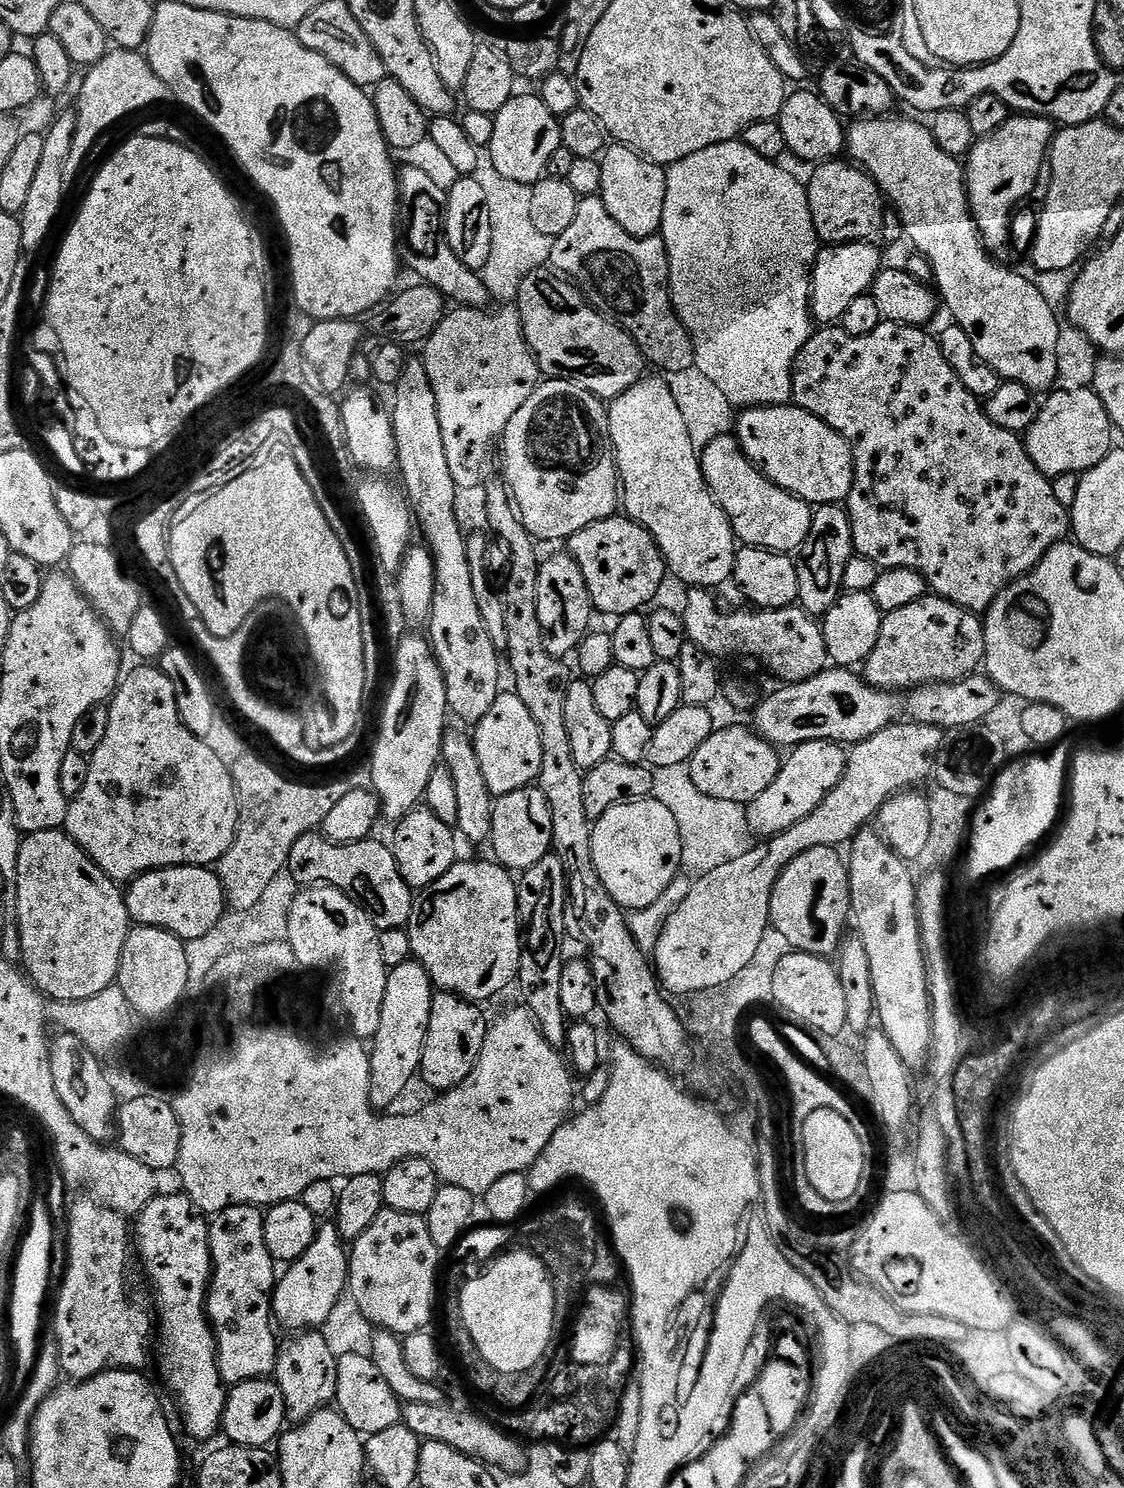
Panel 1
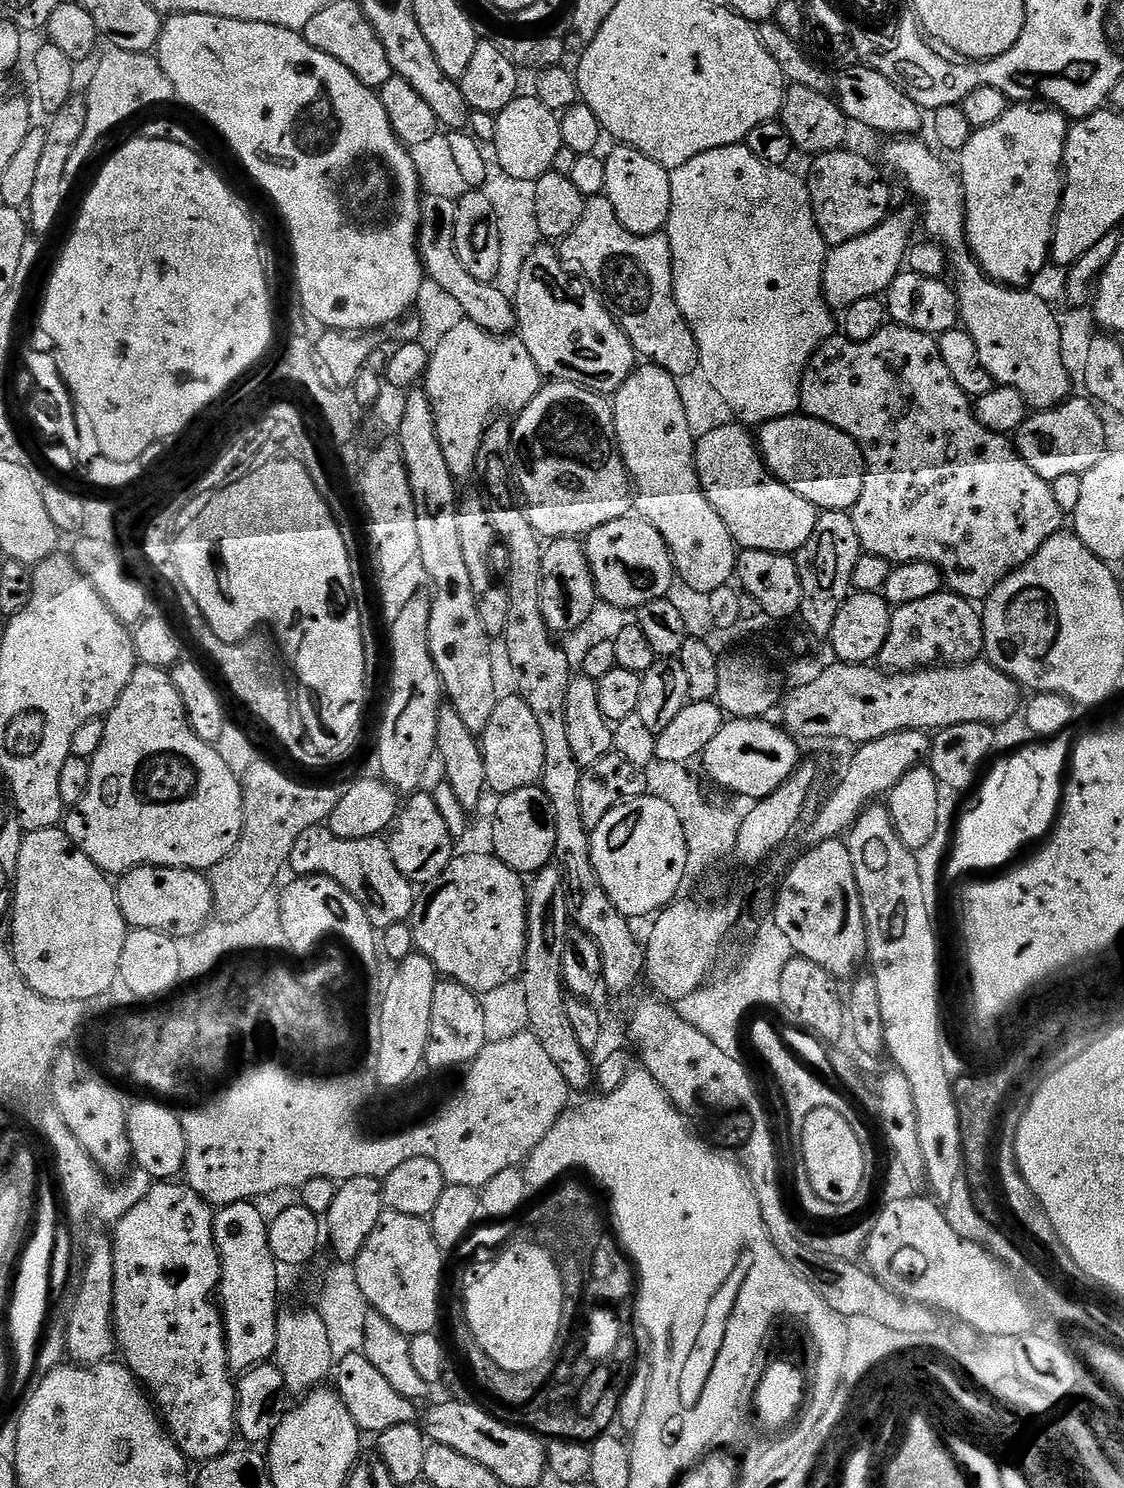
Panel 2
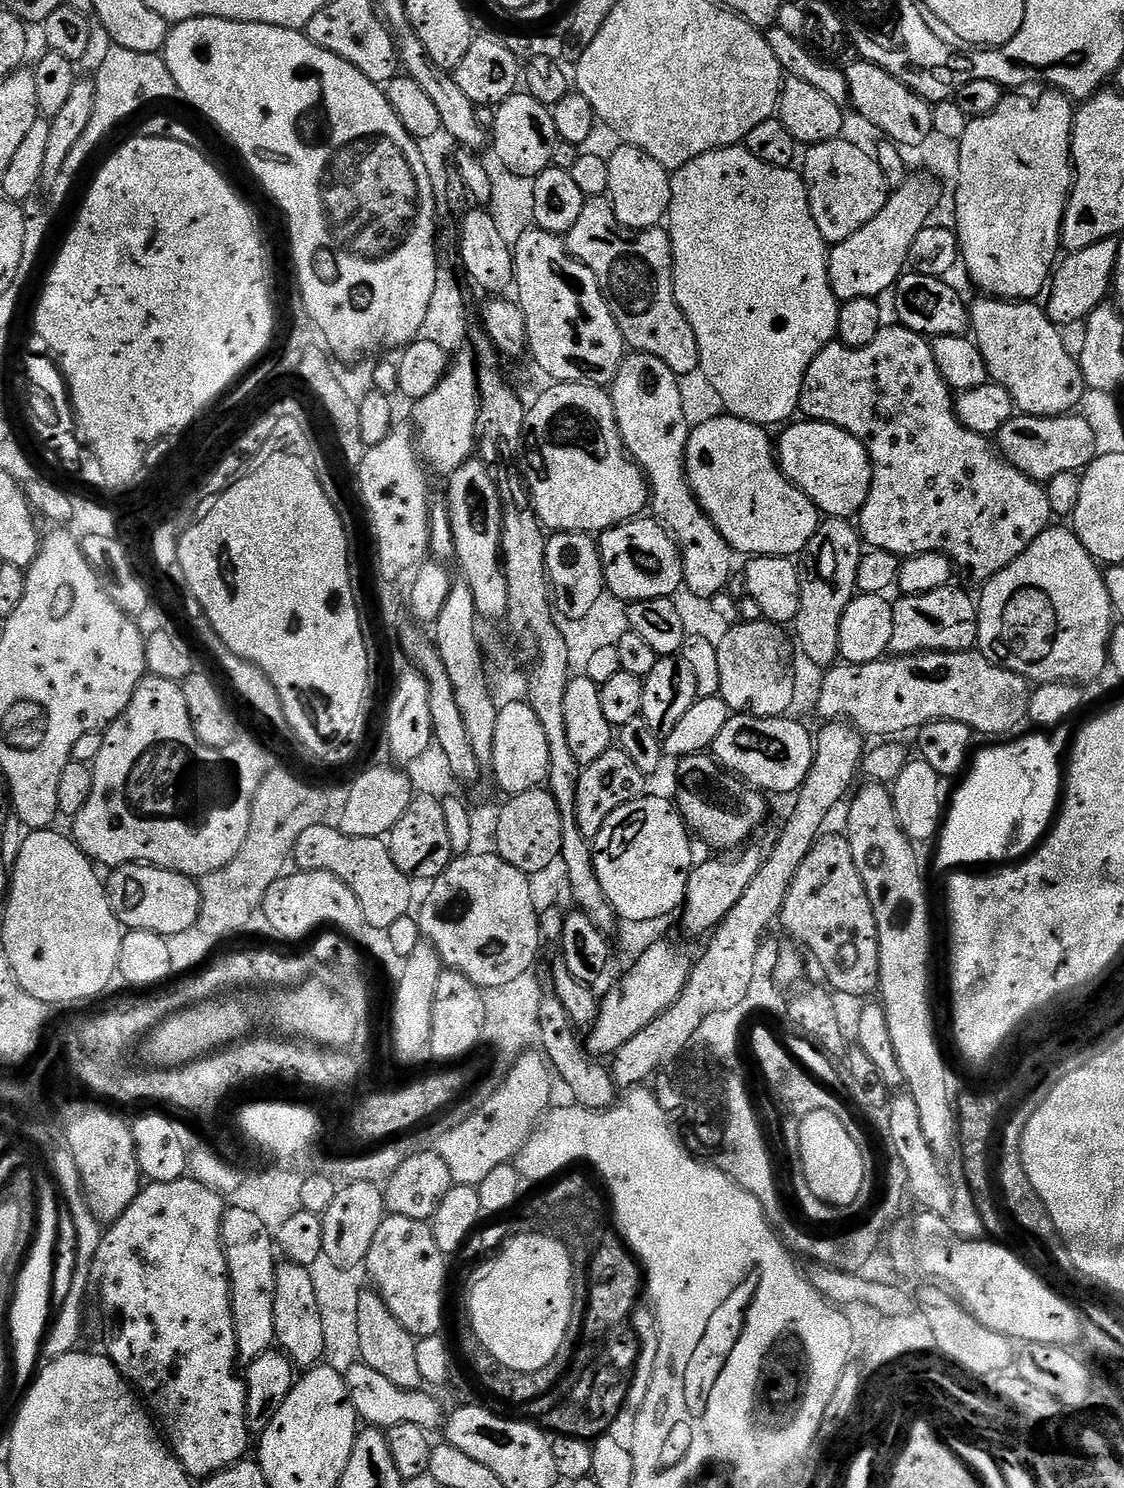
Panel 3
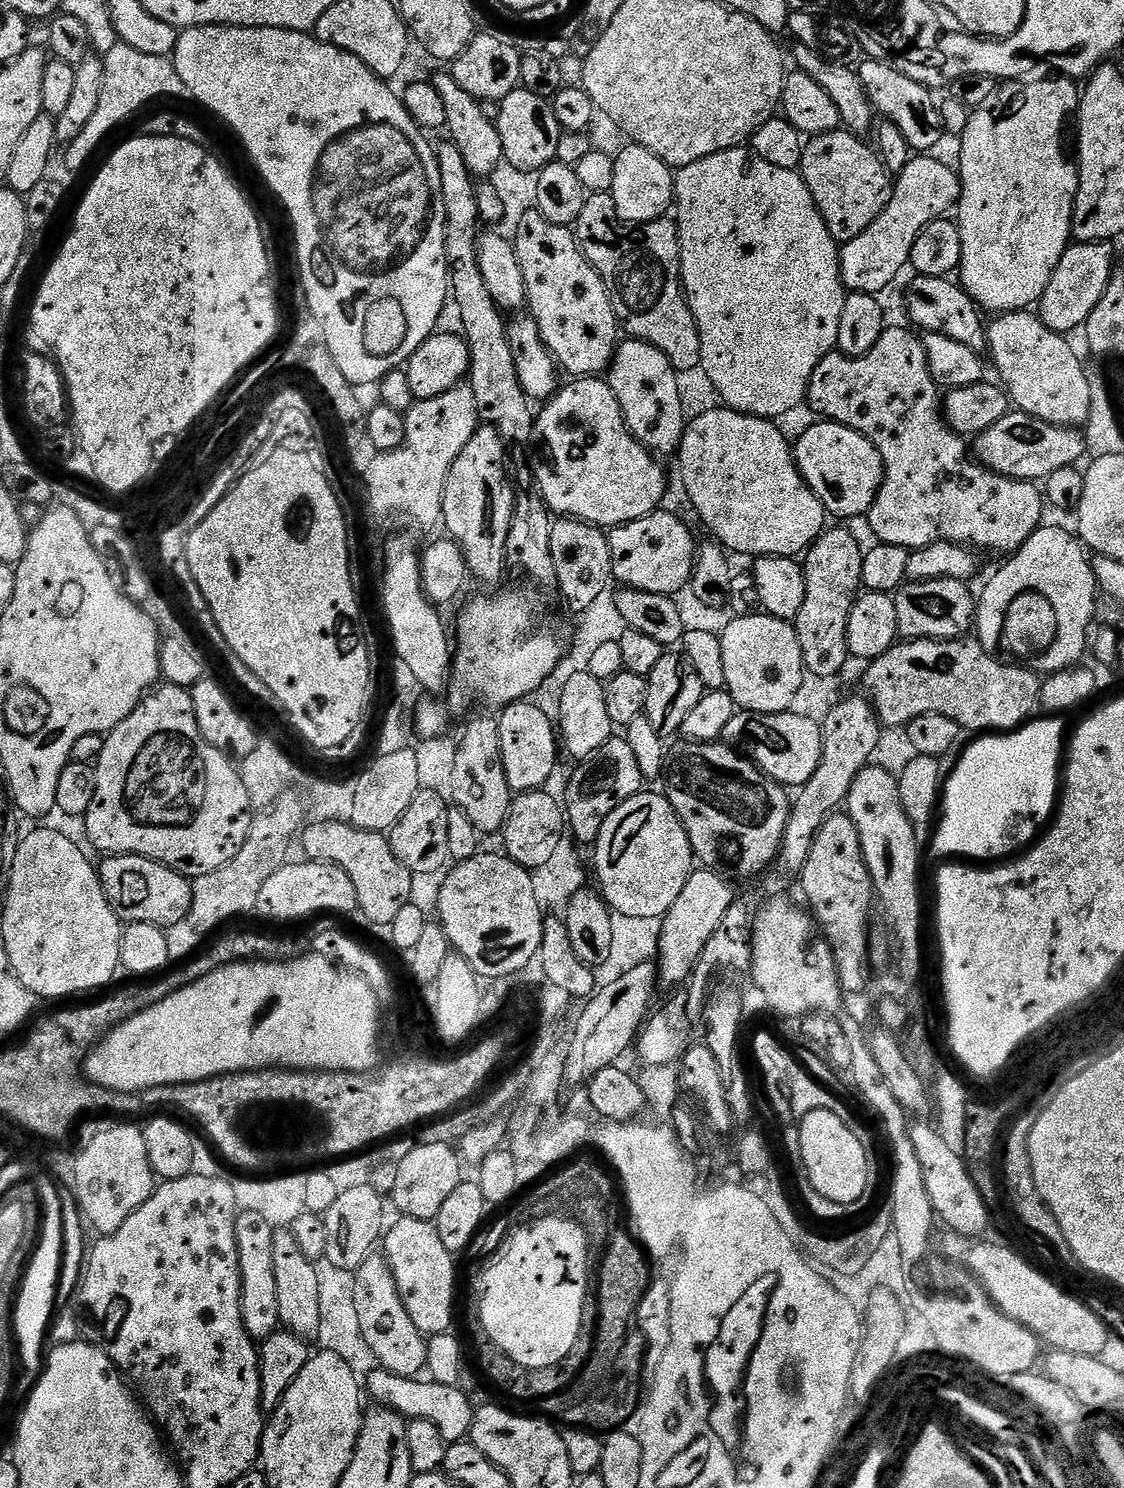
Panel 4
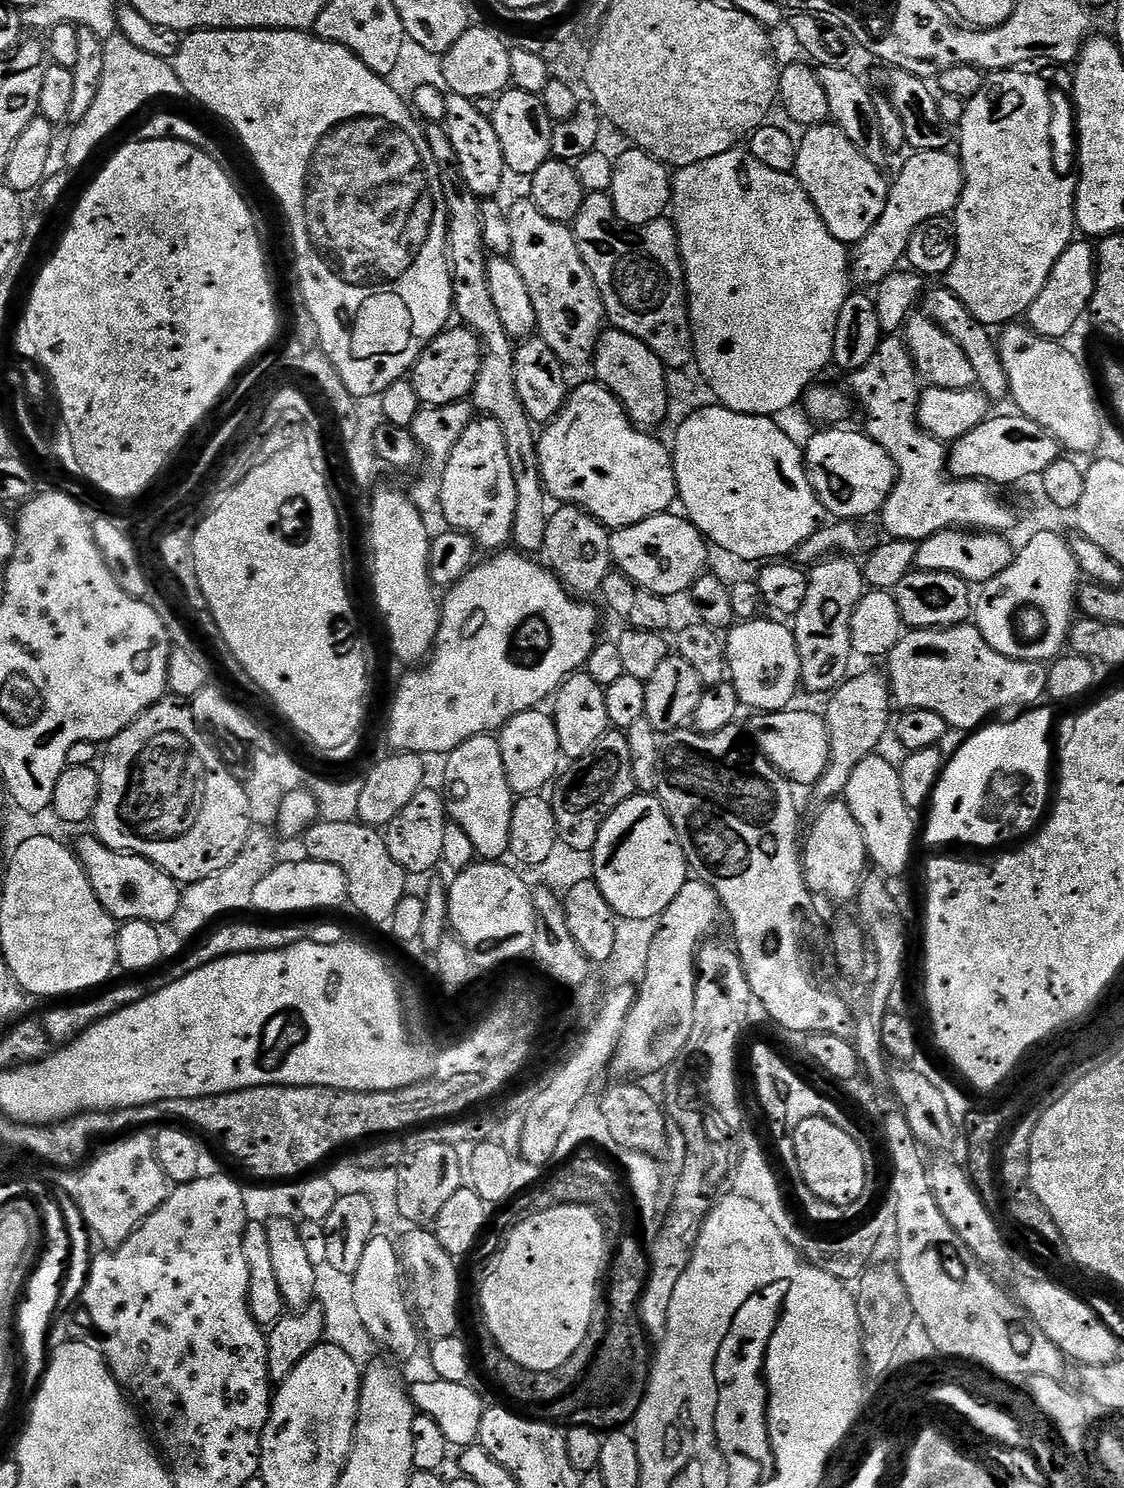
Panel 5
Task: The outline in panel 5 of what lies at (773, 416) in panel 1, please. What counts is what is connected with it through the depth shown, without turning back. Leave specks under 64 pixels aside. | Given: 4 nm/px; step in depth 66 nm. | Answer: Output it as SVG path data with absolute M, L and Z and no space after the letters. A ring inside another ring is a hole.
M828 426L806 443L804 463L808 465L808 477L824 503L829 517L844 522L860 522L863 516L875 517L890 498L896 481L896 464L863 431L847 432L844 426Z

